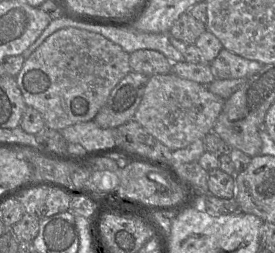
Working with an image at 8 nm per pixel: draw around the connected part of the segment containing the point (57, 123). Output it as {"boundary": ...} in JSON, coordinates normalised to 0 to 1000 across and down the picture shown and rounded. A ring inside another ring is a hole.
{"boundary":[[[236,107],[175,142],[91,233],[80,273],[58,300],[58,324],[95,419],[131,431],[153,455],[164,498],[218,518],[276,486],[320,482],[345,466],[393,395],[404,360],[476,281],[469,229],[473,213],[440,182],[360,130]]]}

